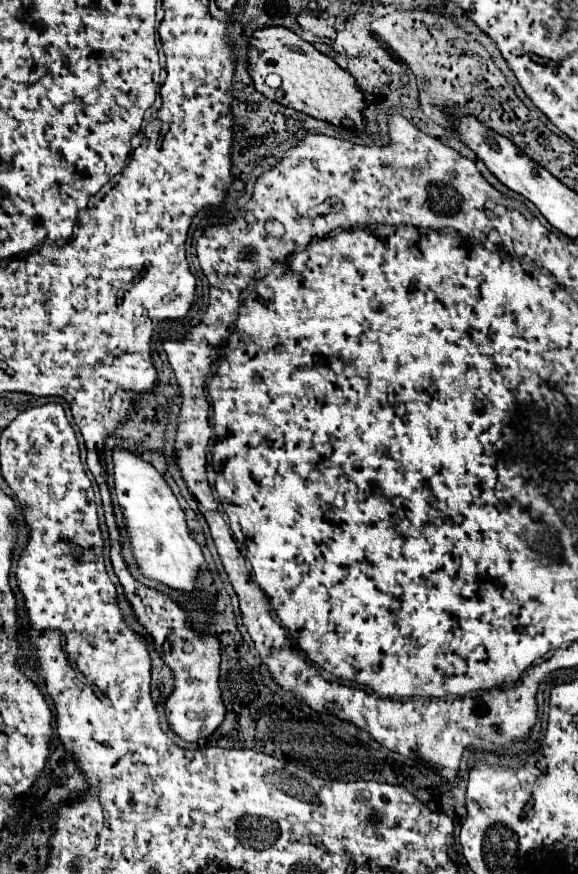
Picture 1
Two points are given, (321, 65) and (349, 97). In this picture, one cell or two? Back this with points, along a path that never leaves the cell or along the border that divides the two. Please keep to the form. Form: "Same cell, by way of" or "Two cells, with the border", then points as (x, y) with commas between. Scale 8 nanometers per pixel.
Same cell, by way of (340, 79)

